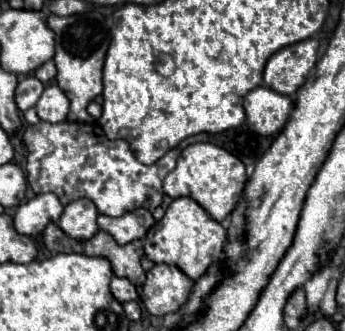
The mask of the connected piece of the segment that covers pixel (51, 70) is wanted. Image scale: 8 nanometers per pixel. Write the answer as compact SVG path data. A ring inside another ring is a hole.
M50 60L50 62L42 64L42 66L34 72L34 76L36 76L38 80L42 80L44 84L50 84L50 82L56 78L56 66L54 66L54 62Z

